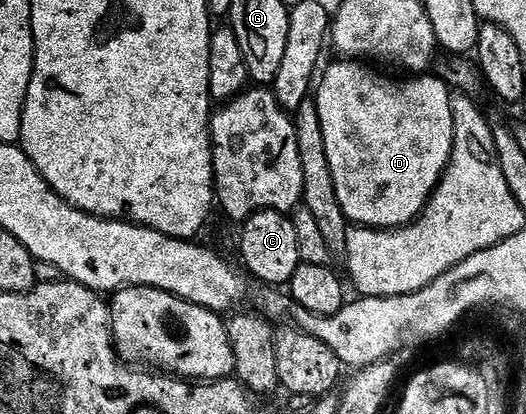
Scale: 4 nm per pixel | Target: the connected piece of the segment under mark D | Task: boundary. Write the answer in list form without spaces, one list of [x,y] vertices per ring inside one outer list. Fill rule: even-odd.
[[[336,61],[326,70],[324,67],[315,86],[315,101],[339,208],[343,208],[350,223],[359,226],[372,226],[375,230],[410,226],[425,210],[451,160],[454,95],[444,80],[436,76],[409,76],[406,82],[396,82],[376,74],[374,67],[364,61]]]

